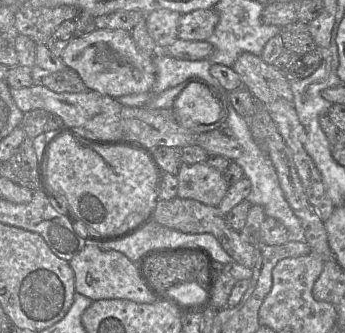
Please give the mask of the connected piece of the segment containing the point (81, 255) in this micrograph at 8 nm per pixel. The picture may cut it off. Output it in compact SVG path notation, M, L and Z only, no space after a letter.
M87 243L69 264L75 273L75 290L90 298L93 302L109 299L126 299L139 304L151 304L155 301L146 288L138 271L137 263L115 250L102 250L98 244Z

